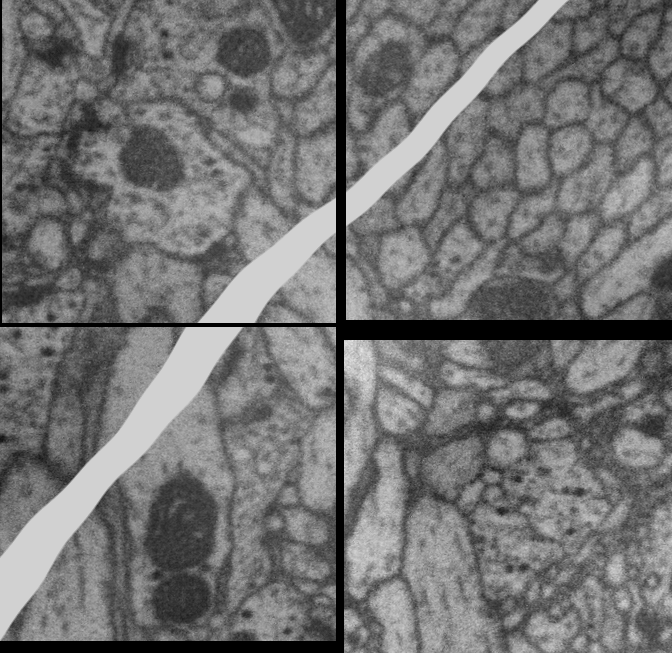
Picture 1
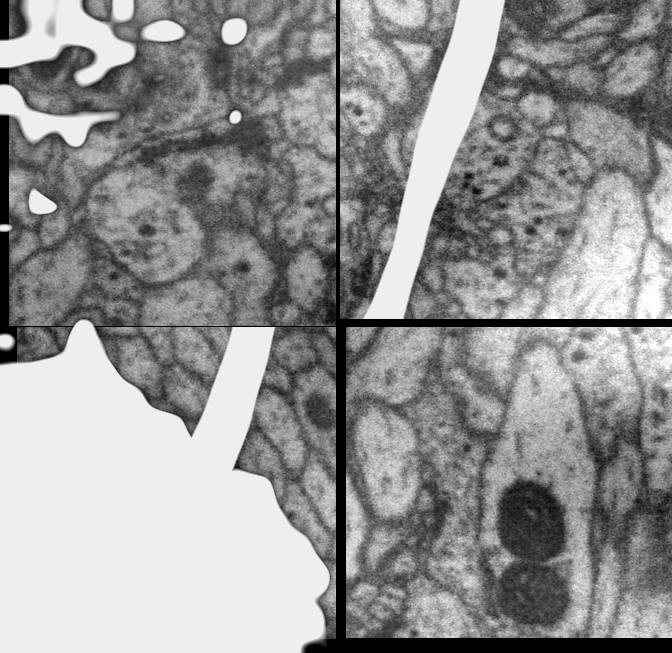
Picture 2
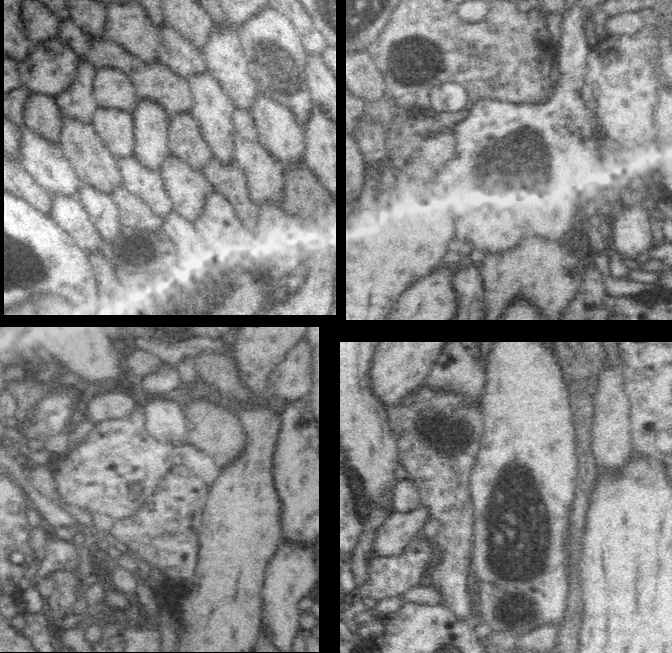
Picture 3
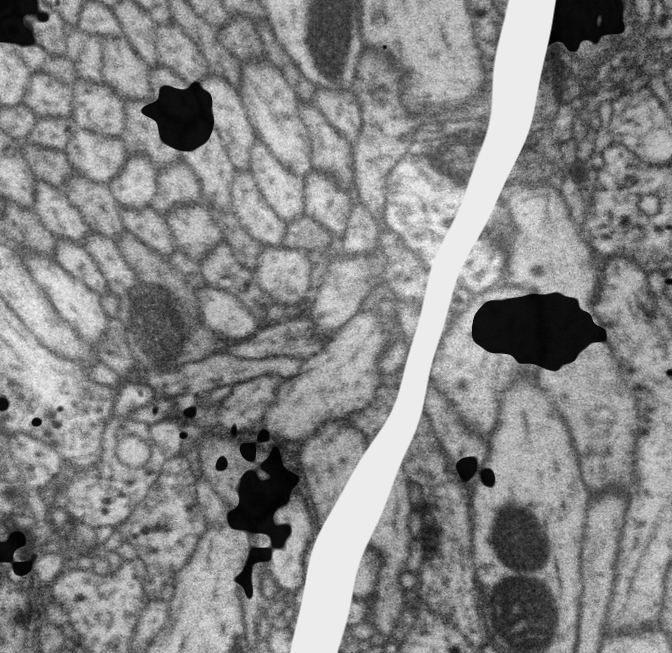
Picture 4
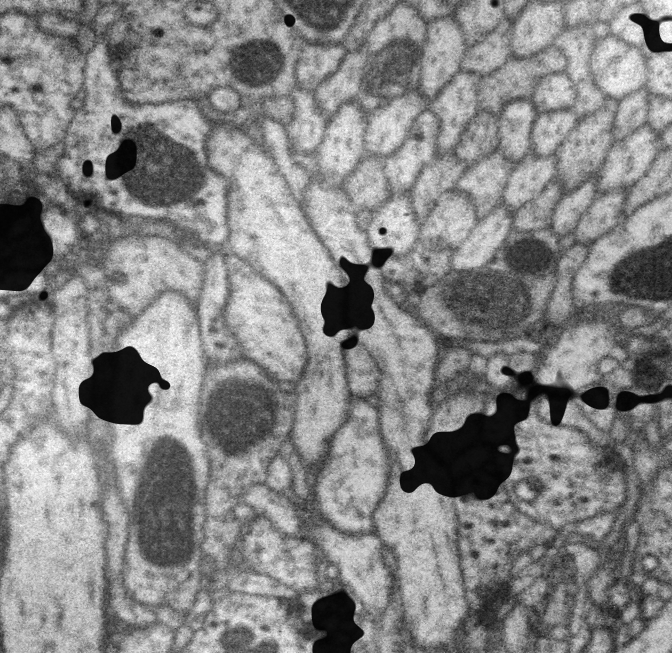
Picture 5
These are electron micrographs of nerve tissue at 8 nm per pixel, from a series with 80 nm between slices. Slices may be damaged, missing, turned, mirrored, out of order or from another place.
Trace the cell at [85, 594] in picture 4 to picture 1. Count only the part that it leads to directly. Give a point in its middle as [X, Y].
[550, 637]

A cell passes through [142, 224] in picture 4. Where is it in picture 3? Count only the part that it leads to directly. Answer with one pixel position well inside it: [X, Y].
[147, 184]

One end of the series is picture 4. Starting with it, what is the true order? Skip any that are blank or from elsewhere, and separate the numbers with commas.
4, 2, 1, 3, 5

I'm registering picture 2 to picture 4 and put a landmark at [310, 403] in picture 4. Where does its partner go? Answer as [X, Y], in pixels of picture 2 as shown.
[359, 401]

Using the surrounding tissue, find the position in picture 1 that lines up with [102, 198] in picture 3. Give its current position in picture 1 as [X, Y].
[583, 210]

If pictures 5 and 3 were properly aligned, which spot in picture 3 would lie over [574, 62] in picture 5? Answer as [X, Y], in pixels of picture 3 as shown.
[91, 53]

